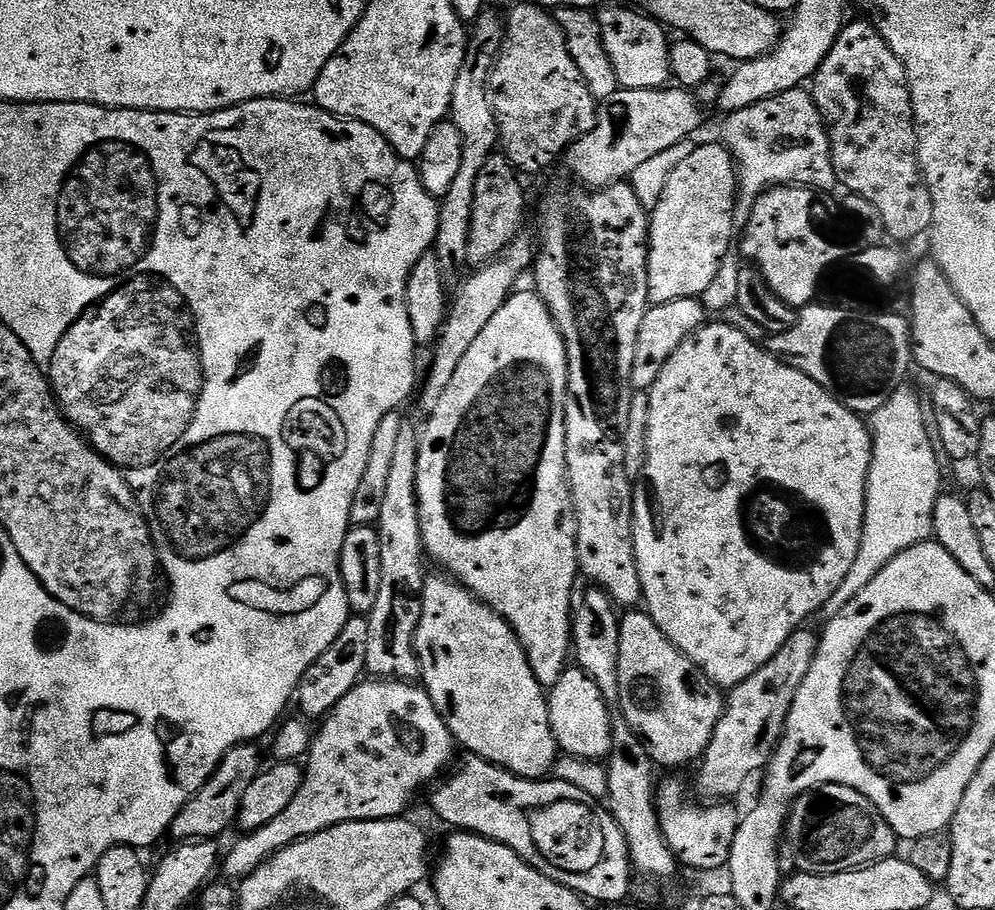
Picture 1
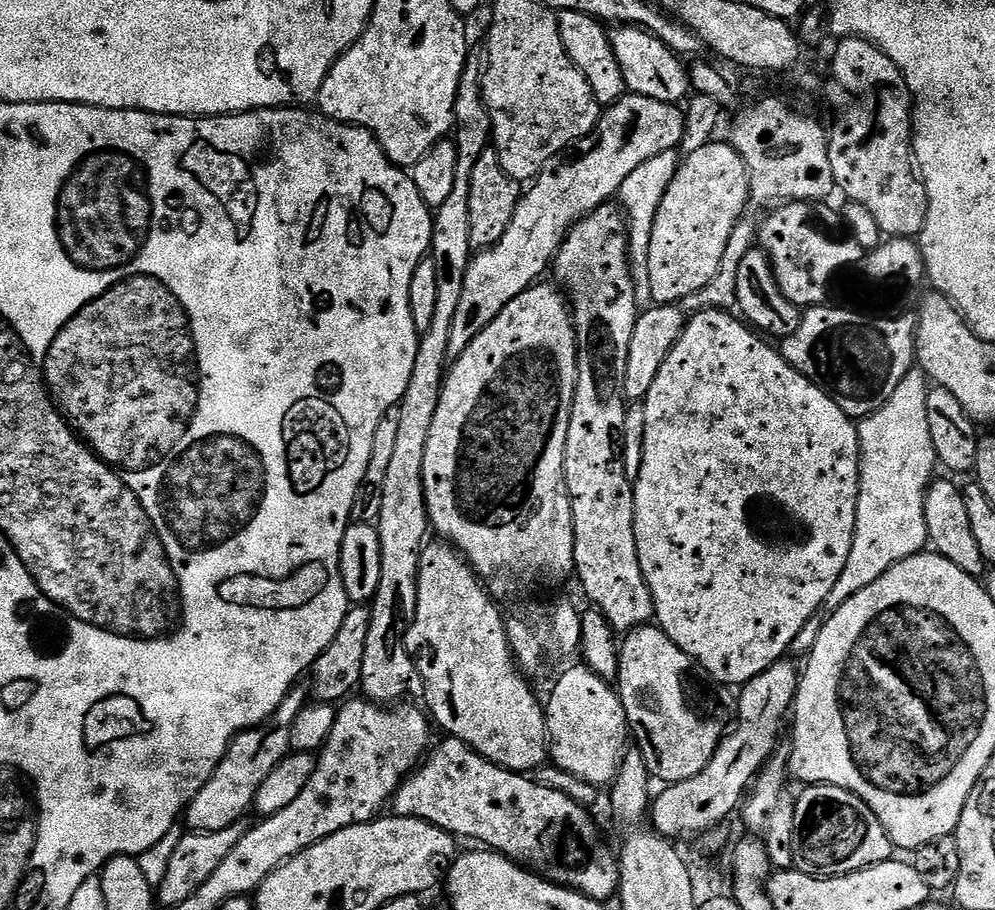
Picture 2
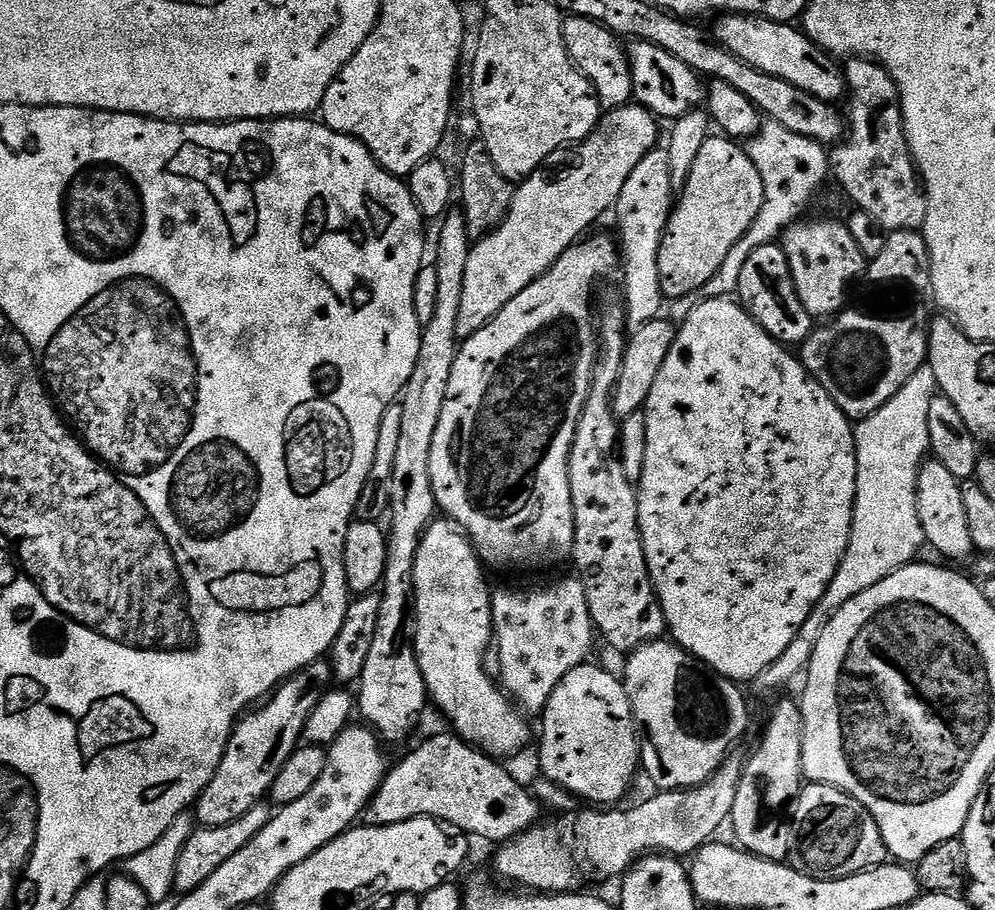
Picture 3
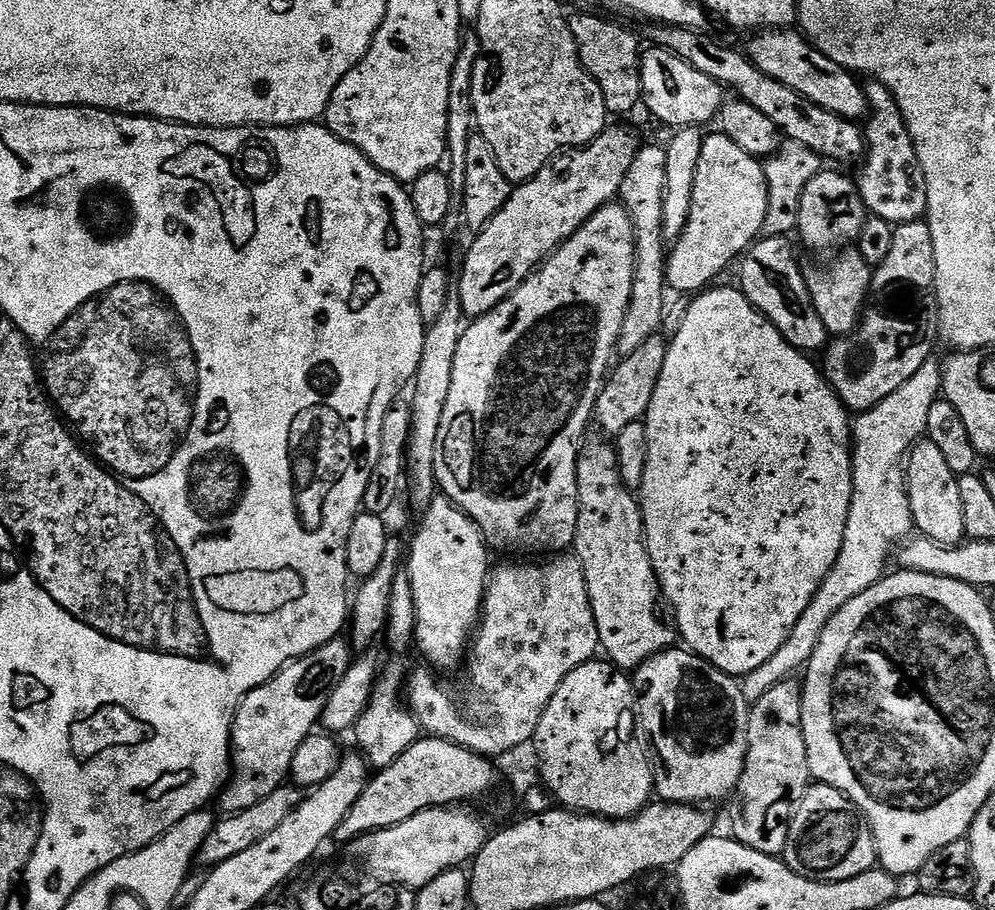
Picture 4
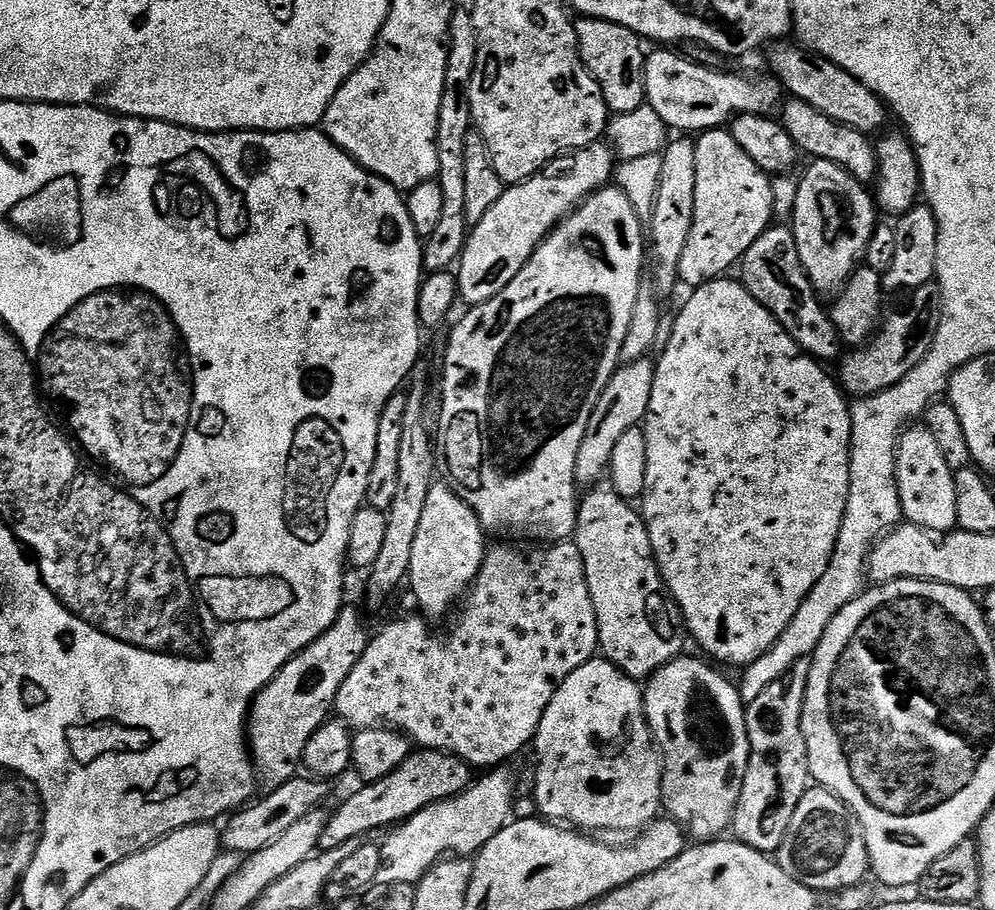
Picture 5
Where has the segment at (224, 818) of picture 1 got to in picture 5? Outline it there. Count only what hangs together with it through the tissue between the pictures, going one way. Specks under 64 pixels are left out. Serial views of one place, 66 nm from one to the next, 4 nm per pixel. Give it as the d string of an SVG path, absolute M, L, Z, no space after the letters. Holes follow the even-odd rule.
M351 606L341 608L334 623L318 639L310 642L303 652L286 661L273 680L252 700L246 721L246 743L256 765L259 787L265 793L278 790L278 786L290 782L301 771L310 738L314 738L316 731L333 715L338 690L342 690L342 682L350 678L350 670L354 670L358 658L366 654L369 639L370 631L364 625L363 614Z

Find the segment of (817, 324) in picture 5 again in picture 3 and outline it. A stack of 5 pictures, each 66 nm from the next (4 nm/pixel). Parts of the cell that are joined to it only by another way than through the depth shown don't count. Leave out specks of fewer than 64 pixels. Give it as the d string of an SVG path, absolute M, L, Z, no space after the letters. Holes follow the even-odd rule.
M779 243L762 245L750 254L742 268L737 293L739 303L751 314L754 322L758 322L758 326L762 326L762 330L766 330L766 334L773 336L779 344L799 346L812 333L814 318L806 306L802 306L802 298L798 298L798 290L790 274L790 262L786 262L786 254Z

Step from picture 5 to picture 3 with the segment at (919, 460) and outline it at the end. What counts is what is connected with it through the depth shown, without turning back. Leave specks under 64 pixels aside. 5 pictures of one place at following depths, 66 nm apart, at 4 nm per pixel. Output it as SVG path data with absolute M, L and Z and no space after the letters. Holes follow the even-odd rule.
M934 458L925 459L918 474L918 518L924 531L927 547L933 548L948 560L964 560L973 555L974 542L970 539L970 525L966 519L966 509L962 502L961 481Z

